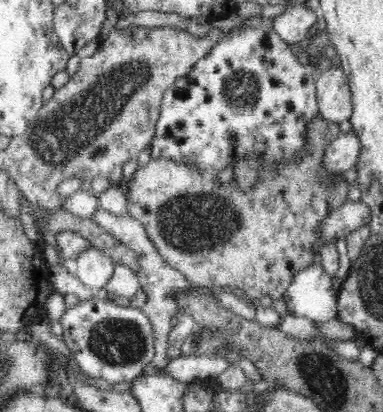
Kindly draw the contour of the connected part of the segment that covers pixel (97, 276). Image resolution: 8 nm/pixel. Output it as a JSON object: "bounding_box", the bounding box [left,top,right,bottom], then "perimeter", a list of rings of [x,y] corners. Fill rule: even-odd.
{"bounding_box":[76,246,115,292],"perimeter":[[[92,246],[77,259],[76,274],[93,292],[105,288],[114,276],[115,263],[107,254]]]}

